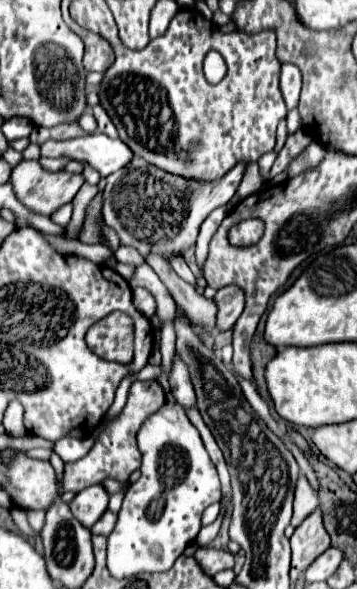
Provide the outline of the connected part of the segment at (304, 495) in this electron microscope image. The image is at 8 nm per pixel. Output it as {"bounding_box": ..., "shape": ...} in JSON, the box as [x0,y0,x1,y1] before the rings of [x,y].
{"bounding_box":[292,476,318,526],"shape":[[[300,476],[300,482],[296,486],[296,496],[294,496],[294,516],[292,516],[292,526],[300,526],[314,510],[318,508],[318,496],[312,490],[310,482],[306,476]]]}

